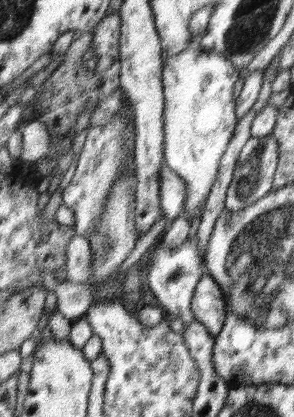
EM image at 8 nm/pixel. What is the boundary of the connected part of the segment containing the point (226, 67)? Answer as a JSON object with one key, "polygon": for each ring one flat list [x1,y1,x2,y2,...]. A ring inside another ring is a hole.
{"polygon":[[185,49,177,55,170,54,163,64,164,93,164,163,186,182,187,192,183,210,179,217,190,221,199,209,205,206,210,190,218,175,220,159,224,156,232,139,238,118,234,101,234,87,244,72,233,66,228,59,216,52,199,52]]}

